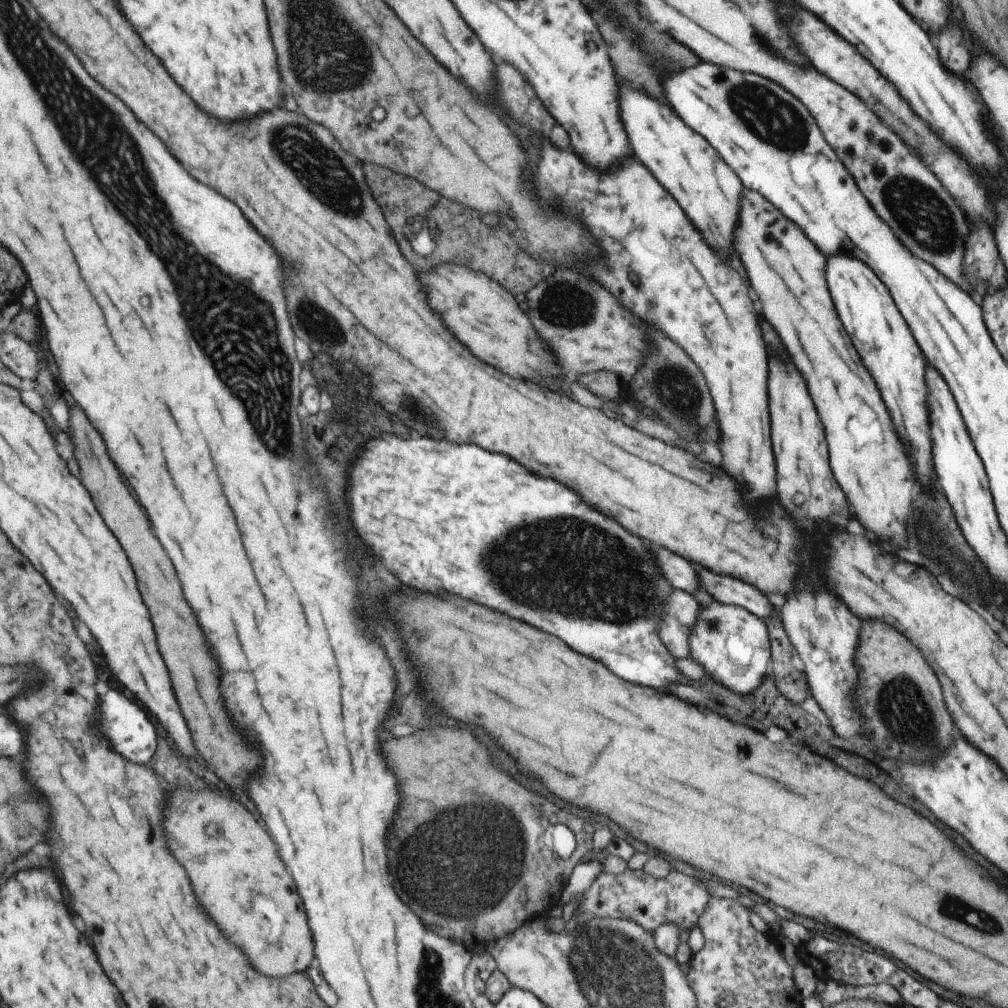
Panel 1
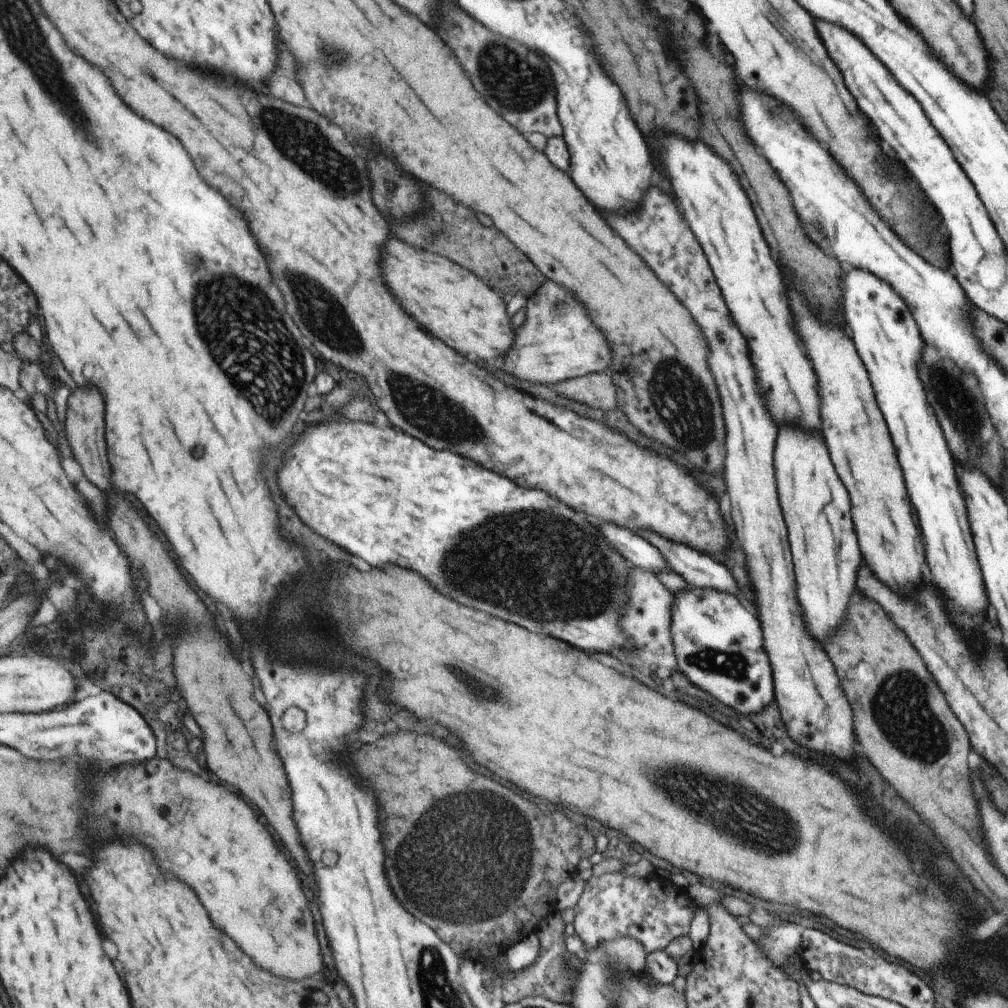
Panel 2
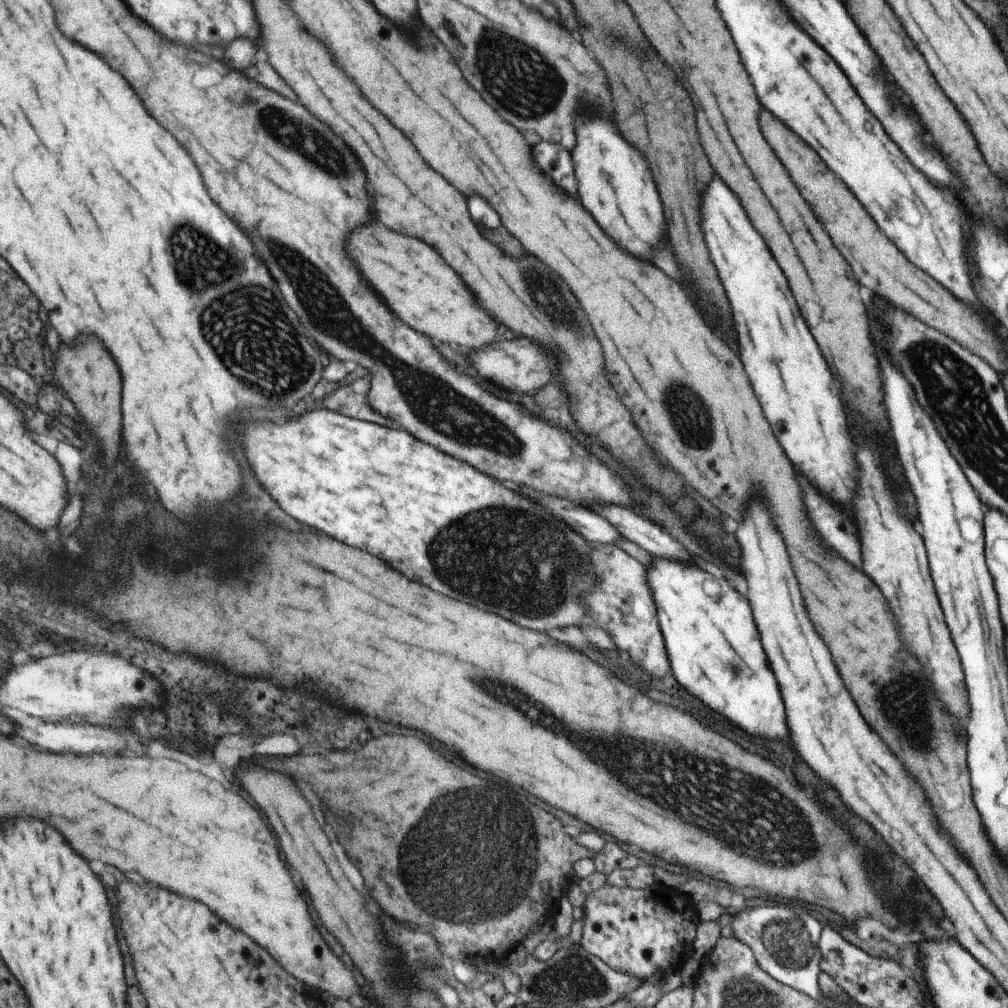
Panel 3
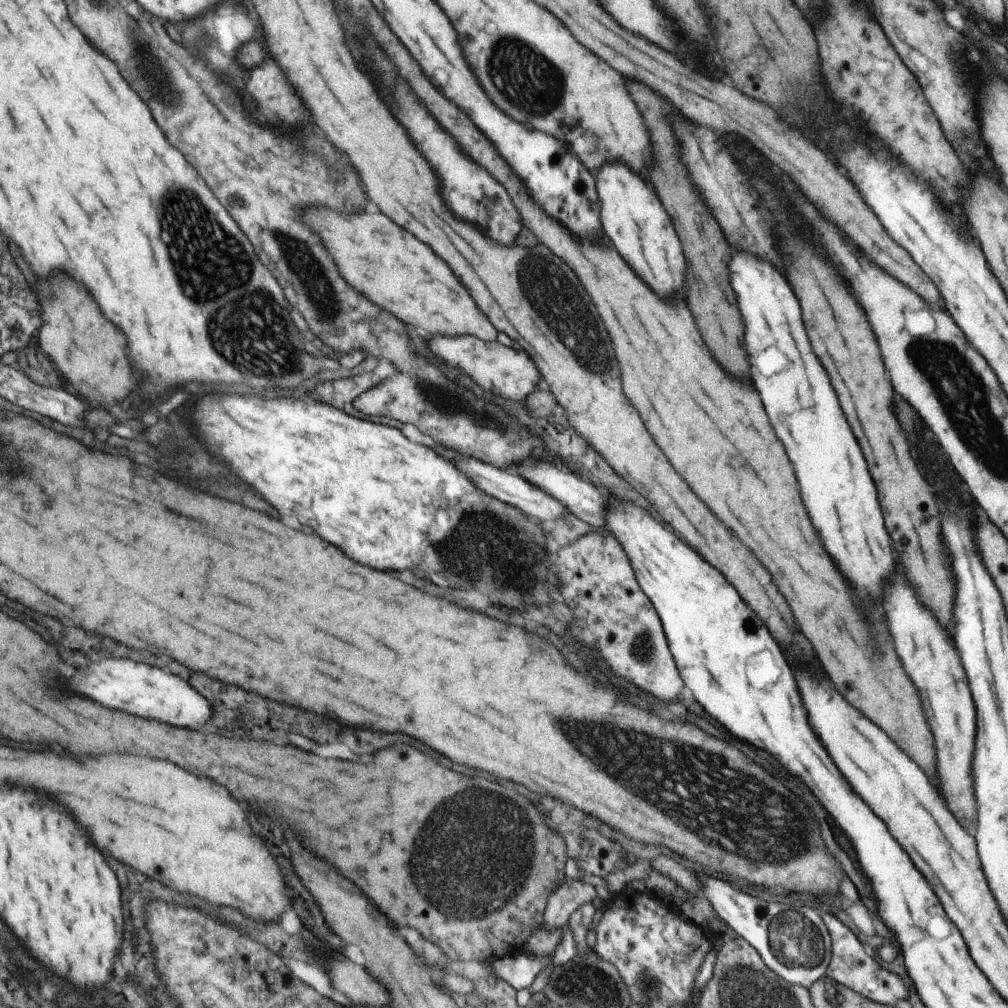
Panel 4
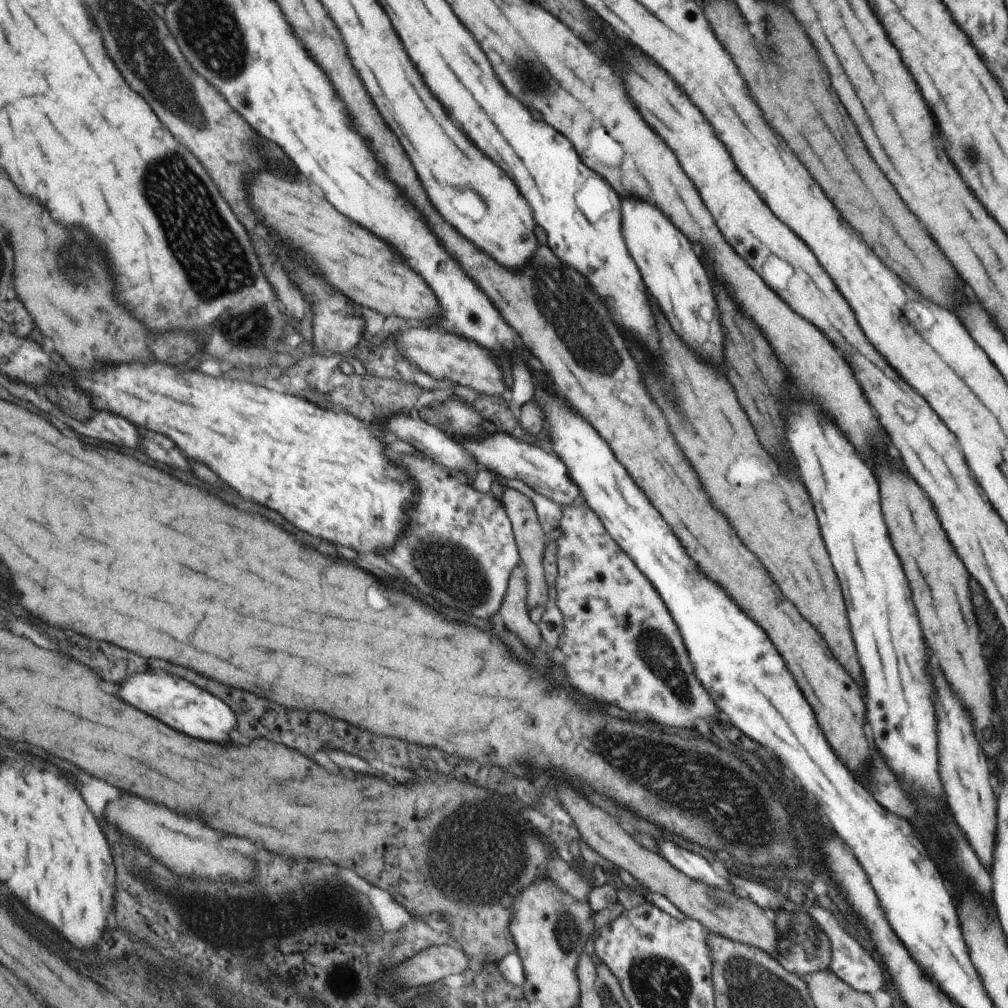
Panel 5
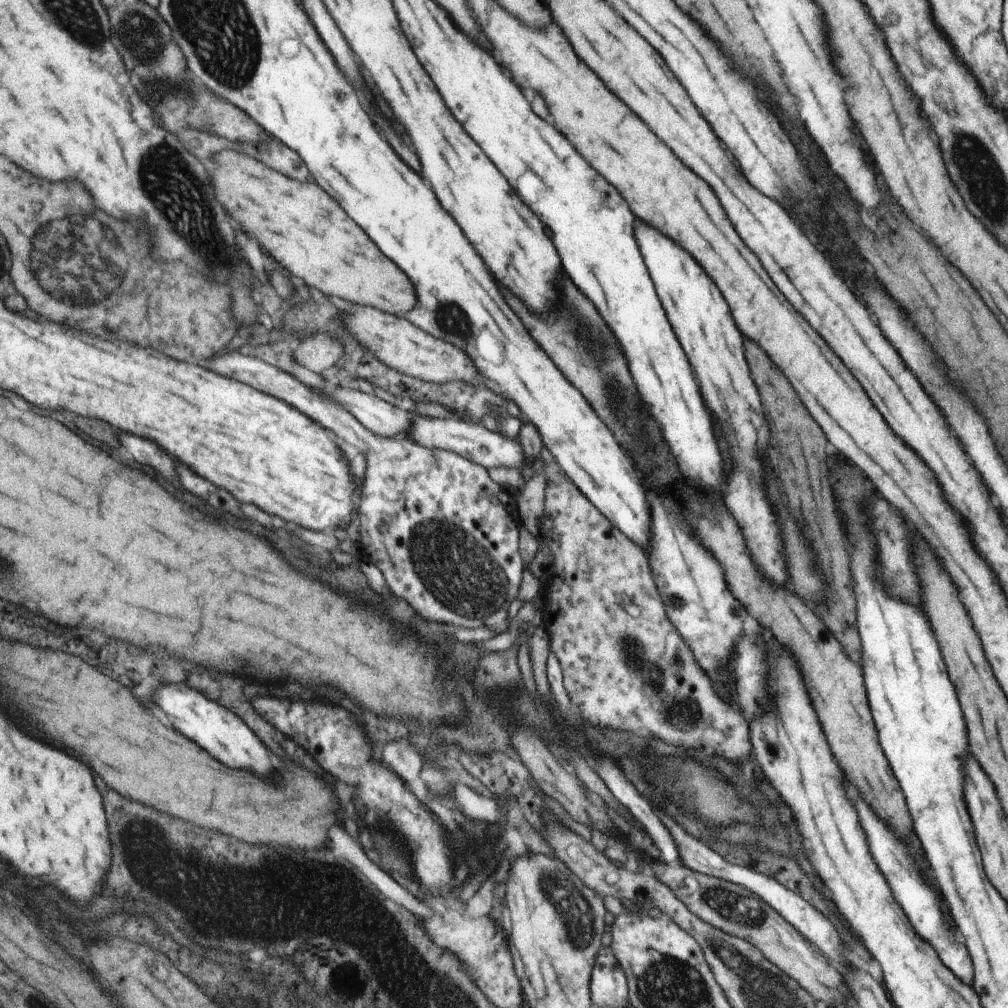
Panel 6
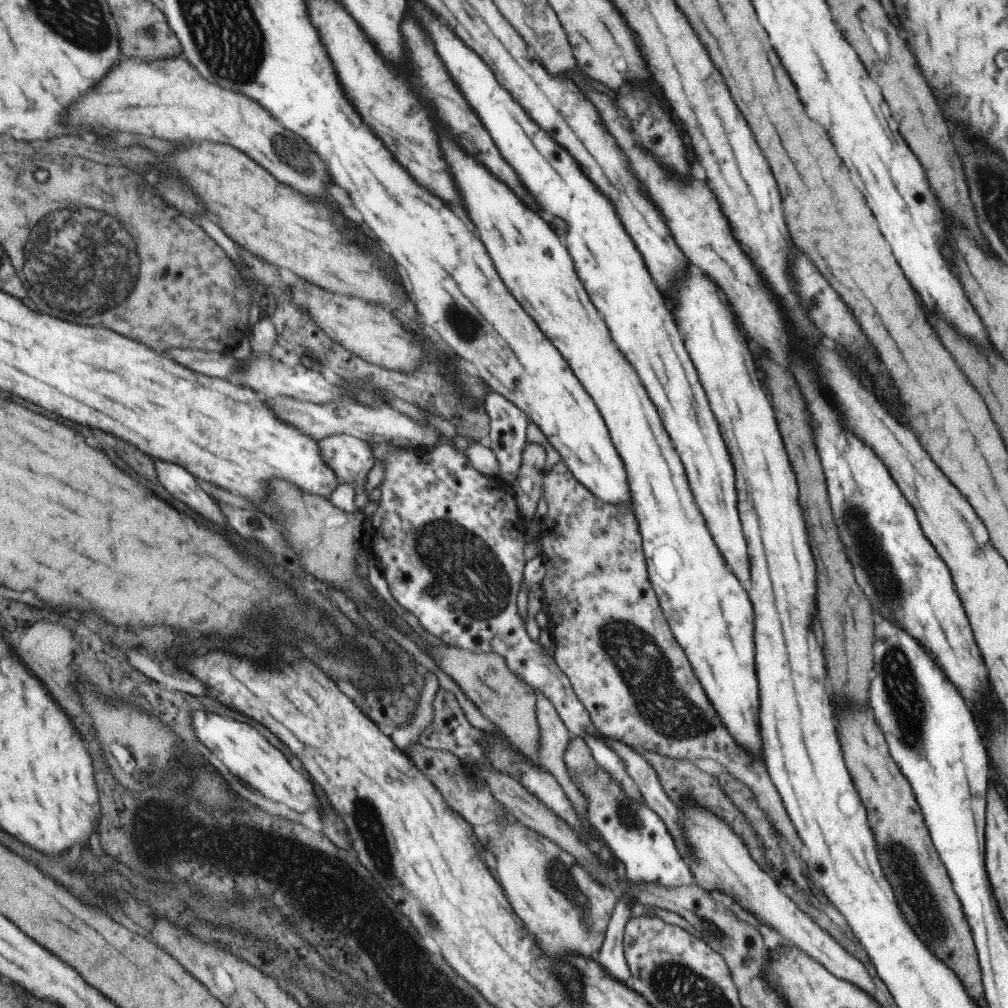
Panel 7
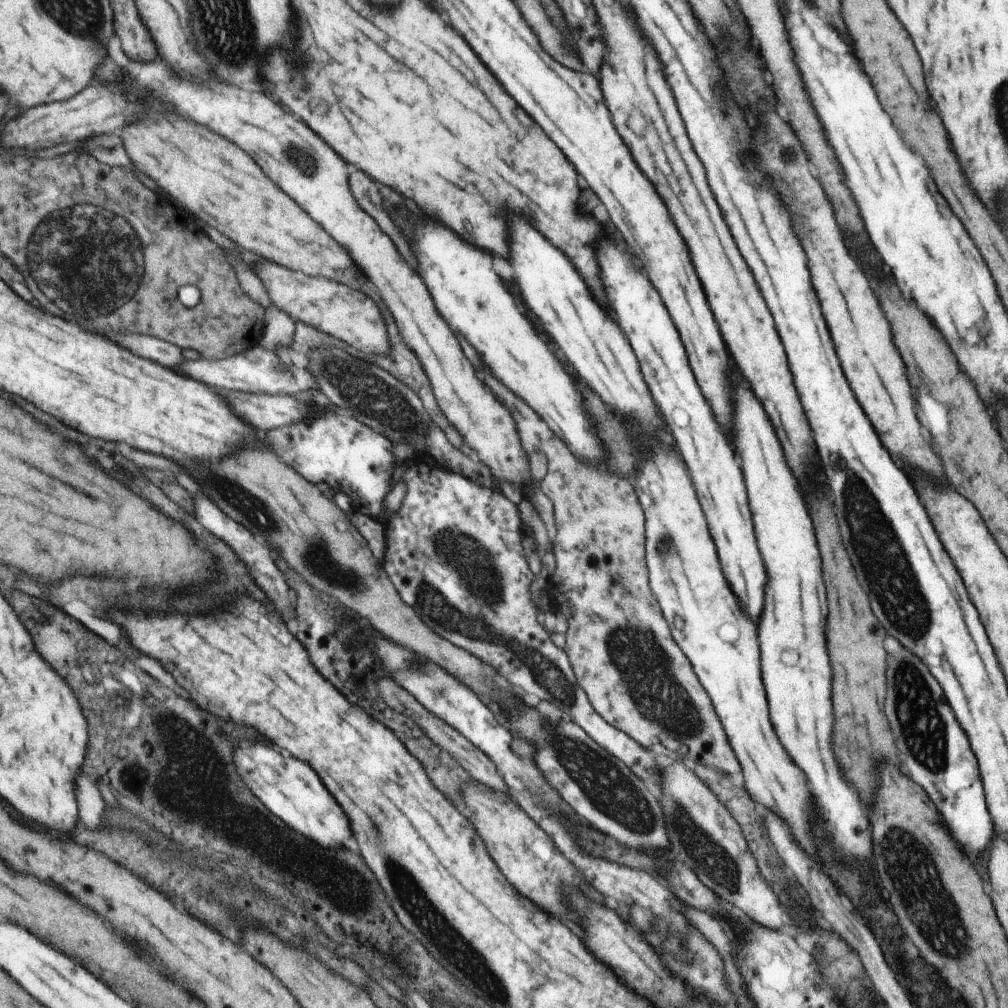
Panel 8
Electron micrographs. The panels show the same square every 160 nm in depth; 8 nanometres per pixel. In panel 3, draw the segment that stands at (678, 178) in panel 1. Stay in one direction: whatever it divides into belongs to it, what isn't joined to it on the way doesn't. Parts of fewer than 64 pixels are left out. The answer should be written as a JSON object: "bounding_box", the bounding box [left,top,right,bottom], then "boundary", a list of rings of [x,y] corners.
{"bounding_box":[703,180,857,520],"boundary":[[[711,180],[703,194],[703,232],[707,232],[711,260],[715,260],[719,280],[727,288],[727,300],[731,300],[743,368],[755,384],[755,396],[763,400],[763,416],[767,416],[771,432],[779,436],[779,444],[795,460],[795,468],[811,484],[819,484],[827,496],[835,496],[853,520],[851,500],[857,486],[857,464],[839,400],[839,382],[829,374],[765,242],[749,224],[737,198],[733,200],[731,190],[719,180]]]}

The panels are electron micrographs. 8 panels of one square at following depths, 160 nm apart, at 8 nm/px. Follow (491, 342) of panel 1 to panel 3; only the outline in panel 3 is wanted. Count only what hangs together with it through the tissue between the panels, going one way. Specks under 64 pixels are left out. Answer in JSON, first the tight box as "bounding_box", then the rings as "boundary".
{"bounding_box":[347,222,499,350],"boundary":[[[375,222],[351,236],[347,252],[351,252],[351,258],[355,256],[367,282],[375,284],[375,292],[379,292],[379,296],[383,296],[383,300],[387,300],[387,304],[391,304],[415,332],[469,350],[479,348],[483,342],[499,340],[499,322],[493,322],[479,308],[459,276],[421,240],[397,232],[393,234],[383,224]]]}

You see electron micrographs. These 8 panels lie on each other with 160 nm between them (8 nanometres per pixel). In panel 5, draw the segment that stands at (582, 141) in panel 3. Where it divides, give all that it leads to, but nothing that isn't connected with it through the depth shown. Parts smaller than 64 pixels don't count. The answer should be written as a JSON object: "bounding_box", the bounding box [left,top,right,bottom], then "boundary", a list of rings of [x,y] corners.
{"bounding_box":[621,200,723,364],"boundary":[[[623,200],[621,204],[623,216],[623,236],[627,236],[627,248],[631,248],[631,256],[635,256],[635,264],[639,264],[639,272],[643,272],[643,284],[655,298],[659,310],[667,320],[671,320],[671,328],[699,352],[699,356],[707,358],[709,364],[723,364],[723,330],[719,324],[719,312],[713,298],[711,282],[707,278],[705,268],[691,252],[689,240],[671,226],[671,222],[651,204],[639,200]]]}

